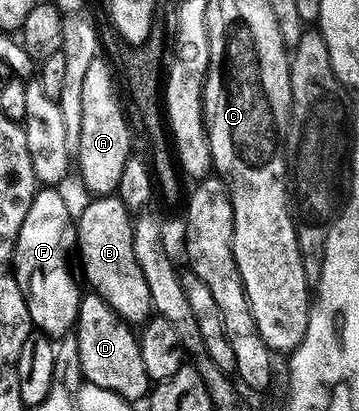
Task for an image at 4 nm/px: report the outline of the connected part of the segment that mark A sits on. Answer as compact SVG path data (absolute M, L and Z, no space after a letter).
M97 55L86 69L85 78L82 79L81 91L81 128L77 133L77 173L84 182L92 197L110 196L118 189L121 172L125 169L128 159L133 156L131 150L132 125L129 117L117 95L117 85L111 70L111 65L102 55Z

